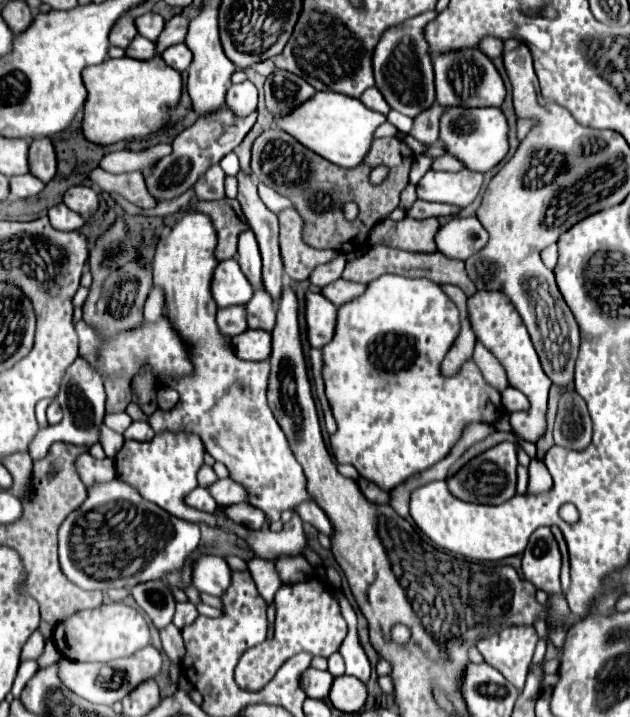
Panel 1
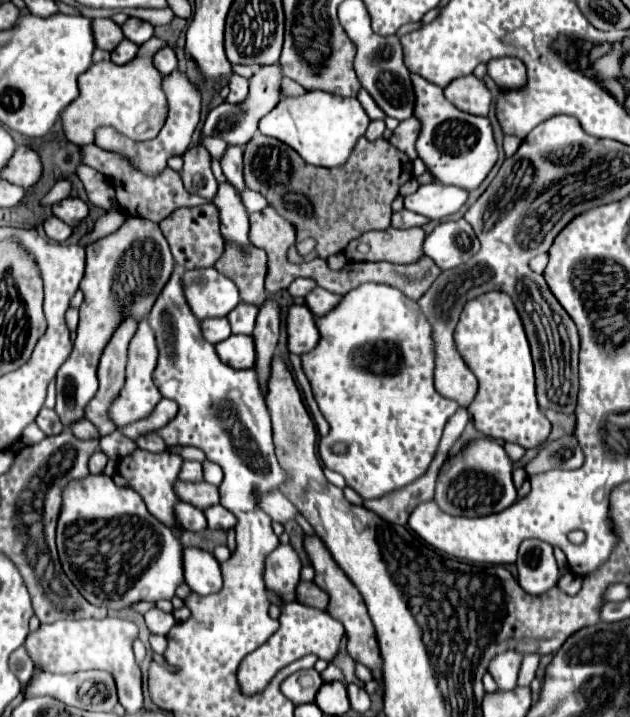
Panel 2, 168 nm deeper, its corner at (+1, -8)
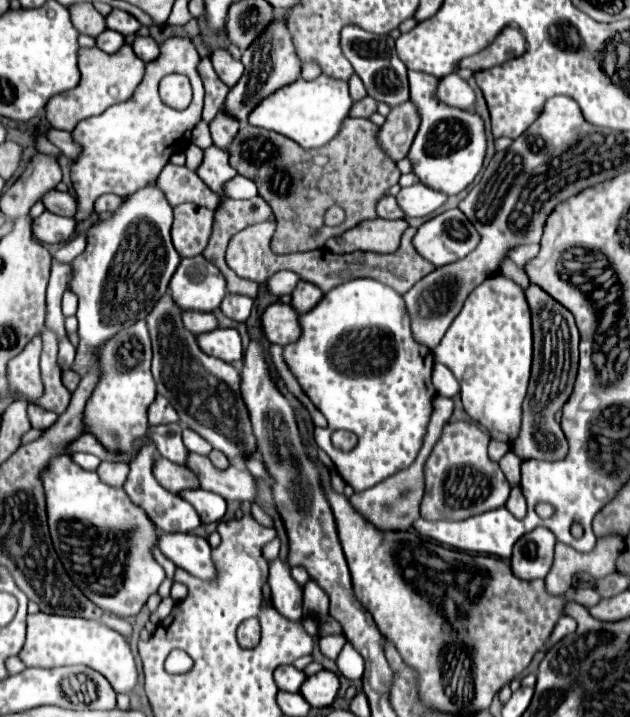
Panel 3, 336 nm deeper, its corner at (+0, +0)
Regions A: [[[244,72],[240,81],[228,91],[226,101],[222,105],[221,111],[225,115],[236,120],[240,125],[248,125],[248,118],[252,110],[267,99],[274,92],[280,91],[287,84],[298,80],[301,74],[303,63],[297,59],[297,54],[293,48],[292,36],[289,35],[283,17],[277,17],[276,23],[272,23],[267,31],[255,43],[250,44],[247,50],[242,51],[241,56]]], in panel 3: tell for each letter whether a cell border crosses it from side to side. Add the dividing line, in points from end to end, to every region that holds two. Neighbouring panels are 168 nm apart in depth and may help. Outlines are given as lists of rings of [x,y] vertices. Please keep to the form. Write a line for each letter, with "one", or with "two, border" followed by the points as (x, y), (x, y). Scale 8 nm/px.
A: one

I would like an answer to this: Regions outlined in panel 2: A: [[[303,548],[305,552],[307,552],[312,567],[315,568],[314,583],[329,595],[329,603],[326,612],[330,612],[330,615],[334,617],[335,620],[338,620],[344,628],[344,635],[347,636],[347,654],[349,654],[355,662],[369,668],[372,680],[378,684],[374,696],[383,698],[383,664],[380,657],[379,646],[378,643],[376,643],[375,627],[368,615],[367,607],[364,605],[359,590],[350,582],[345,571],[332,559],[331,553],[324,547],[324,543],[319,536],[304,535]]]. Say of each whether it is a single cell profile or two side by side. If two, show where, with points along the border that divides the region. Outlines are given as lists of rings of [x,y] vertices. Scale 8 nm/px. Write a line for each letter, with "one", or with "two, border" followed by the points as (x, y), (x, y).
A: one

